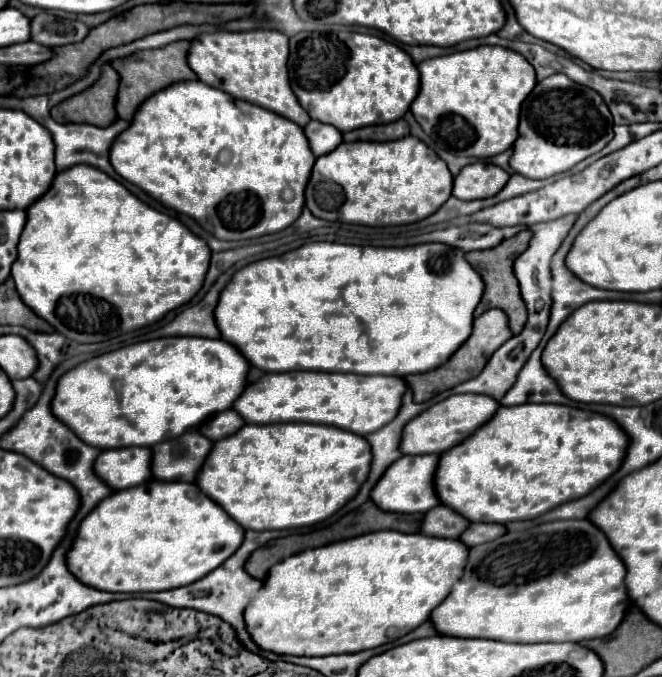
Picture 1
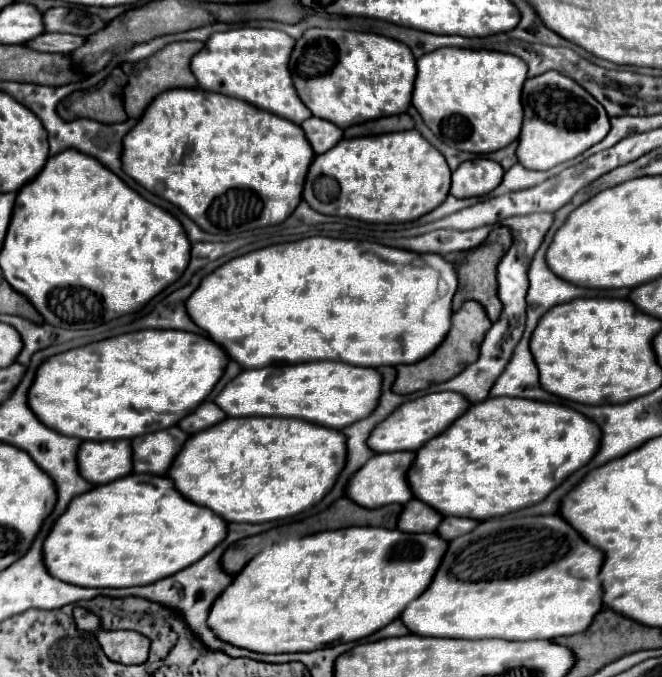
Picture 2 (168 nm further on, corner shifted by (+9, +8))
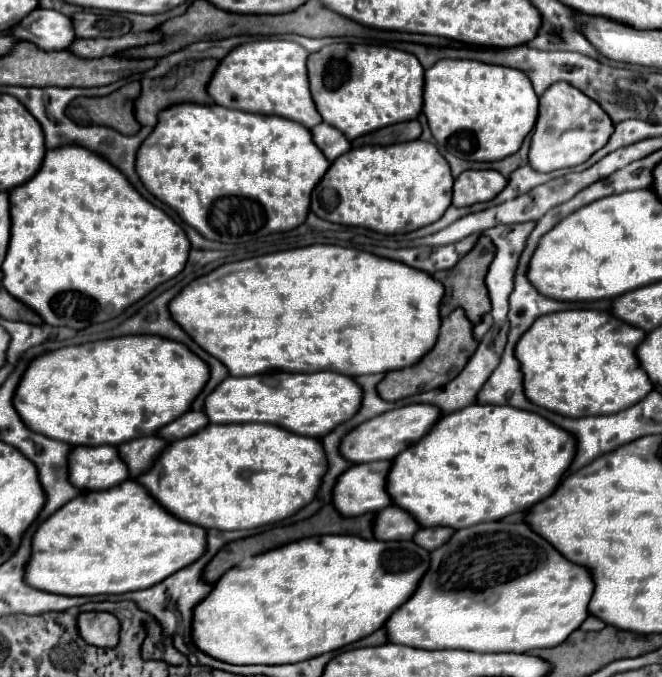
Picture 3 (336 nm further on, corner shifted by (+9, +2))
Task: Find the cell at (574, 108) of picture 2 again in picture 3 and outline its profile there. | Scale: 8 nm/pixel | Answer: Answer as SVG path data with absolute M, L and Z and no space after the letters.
M565 82L551 84L539 96L539 116L531 134L529 166L537 172L553 172L583 164L593 152L603 148L613 134L613 122L595 100Z

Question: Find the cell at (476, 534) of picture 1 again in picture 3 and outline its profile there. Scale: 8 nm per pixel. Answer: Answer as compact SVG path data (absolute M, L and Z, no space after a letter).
M437 526L437 528L421 528L415 534L413 540L419 546L425 546L425 550L435 550L437 546L443 546L453 534L455 534L453 528L443 528L443 526Z

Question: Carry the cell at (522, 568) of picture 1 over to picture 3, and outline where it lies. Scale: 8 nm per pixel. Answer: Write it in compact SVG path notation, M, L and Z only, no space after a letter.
M483 522L465 530L457 530L453 534L453 538L431 552L431 564L429 570L425 574L425 578L421 578L415 594L395 610L395 614L391 614L389 622L385 624L387 628L387 636L389 642L393 644L405 644L411 648L427 648L427 650L439 650L439 648L465 648L465 650L473 650L473 652L529 652L535 648L553 648L559 646L561 642L567 640L567 636L571 632L575 632L583 620L589 616L587 604L591 600L593 594L593 578L591 578L591 570L587 566L579 566L571 560L567 560L559 550L553 548L553 544L549 544L543 536L539 536L537 532L533 532L525 522L523 524L507 524L507 522Z

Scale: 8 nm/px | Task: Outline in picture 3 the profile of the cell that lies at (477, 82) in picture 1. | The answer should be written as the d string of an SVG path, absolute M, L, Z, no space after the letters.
M443 58L425 70L423 114L437 144L463 160L493 162L515 154L537 120L537 94L517 68Z

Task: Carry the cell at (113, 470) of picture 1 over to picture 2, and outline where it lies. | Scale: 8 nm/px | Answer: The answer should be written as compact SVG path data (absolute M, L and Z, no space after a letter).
M83 442L77 452L77 464L81 476L89 480L93 486L113 482L133 472L131 442Z

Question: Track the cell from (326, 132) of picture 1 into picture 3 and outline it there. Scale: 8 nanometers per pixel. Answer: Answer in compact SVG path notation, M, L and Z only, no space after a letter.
M325 122L311 128L311 134L313 134L313 142L317 144L317 148L325 154L329 162L333 162L337 156L345 154L351 148L351 142L339 130Z

